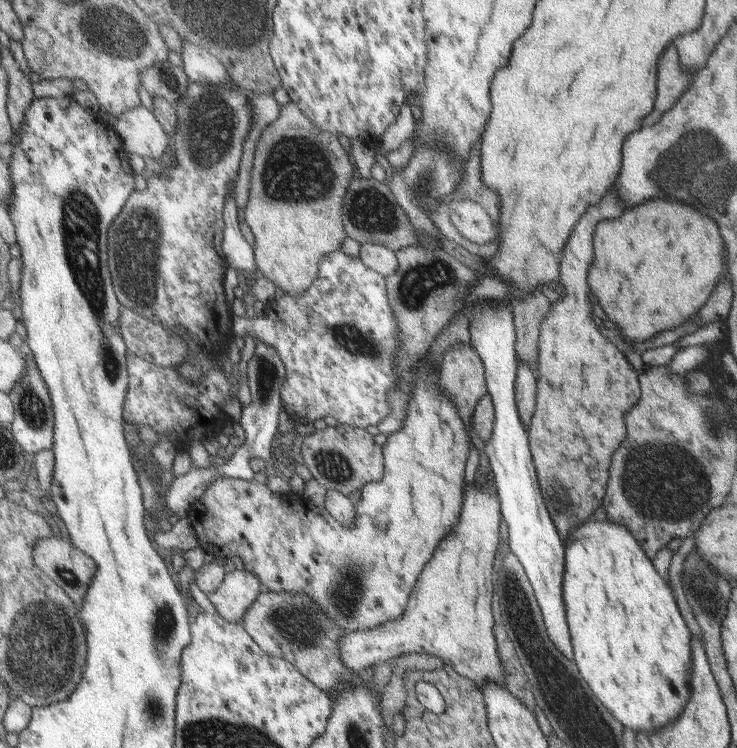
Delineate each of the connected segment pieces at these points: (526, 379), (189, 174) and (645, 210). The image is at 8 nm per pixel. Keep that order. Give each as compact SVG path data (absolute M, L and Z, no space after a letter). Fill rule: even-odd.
M517 362L517 379L514 383L514 400L518 414L522 418L523 428L529 428L529 422L535 409L536 382L534 371L525 364Z
M234 79L230 83L218 85L190 81L188 93L175 106L180 122L171 138L171 148L169 150L169 156L176 161L175 166L169 167L168 163L170 162L166 162L167 158L164 160L162 163L163 172L158 176L151 176L147 180L146 189L135 191L135 194L130 196L129 202L123 207L122 214L114 220L109 233L110 263L118 299L123 301L124 306L128 309L133 309L141 316L147 317L156 323L161 323L177 335L181 334L189 342L189 346L192 347L193 344L198 344L202 356L214 359L220 353L226 354L225 344L229 342L230 337L236 334L234 332L235 316L231 311L231 303L227 302L227 296L225 296L225 274L227 274L227 268L233 266L233 264L230 264L226 259L226 252L224 251L226 232L224 211L232 190L235 188L235 182L239 178L239 168L241 168L241 160L243 160L243 146L247 142L247 132L252 126L252 108L248 96L249 94Z
M653 200L625 210L617 220L599 224L599 232L595 232L595 264L587 272L587 284L591 284L591 294L597 296L601 310L625 340L643 342L673 328L679 332L697 315L721 278L721 246L717 226L709 218L677 202ZM613 306L617 306L617 312L613 312ZM613 314L617 320L613 320Z

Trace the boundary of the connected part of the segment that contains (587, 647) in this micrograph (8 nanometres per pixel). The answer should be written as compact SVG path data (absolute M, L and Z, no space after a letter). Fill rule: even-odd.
M591 520L591 522L583 524L583 528L577 528L575 540L571 540L571 544L567 546L567 580L563 580L563 600L567 600L567 616L571 616L571 636L575 636L575 660L573 662L577 666L583 682L589 686L589 690L595 694L595 698L609 710L609 714L621 722L623 728L629 728L633 732L655 732L655 730L671 724L673 720L677 720L677 716L683 712L683 706L687 704L685 702L689 698L687 684L689 684L689 676L691 676L691 638L689 638L689 630L687 630L681 614L677 612L671 590L657 576L651 562L643 556L645 552L641 552L639 544L633 538L637 540L637 537L627 534L625 528L621 528L617 524L609 524L605 520L603 522Z

